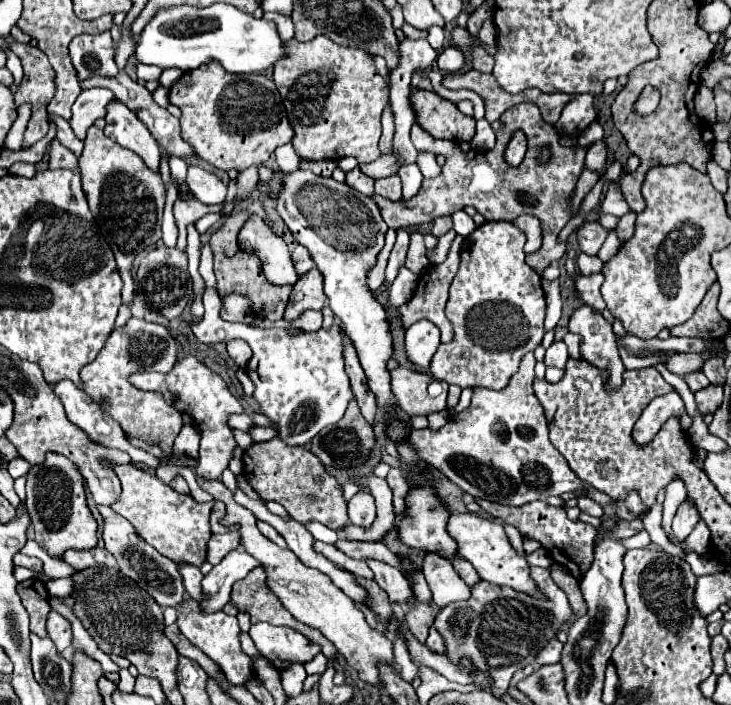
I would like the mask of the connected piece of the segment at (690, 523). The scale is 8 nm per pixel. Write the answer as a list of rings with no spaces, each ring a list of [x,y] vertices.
[[[683,502],[673,518],[673,536],[675,540],[683,542],[695,528],[695,524],[699,522],[699,514],[695,512],[695,508],[691,508],[691,502]]]

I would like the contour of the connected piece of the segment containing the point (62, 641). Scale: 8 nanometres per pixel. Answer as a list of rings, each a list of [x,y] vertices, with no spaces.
[[[51,610],[47,616],[47,634],[55,642],[57,650],[63,652],[71,644],[71,624],[59,612]]]

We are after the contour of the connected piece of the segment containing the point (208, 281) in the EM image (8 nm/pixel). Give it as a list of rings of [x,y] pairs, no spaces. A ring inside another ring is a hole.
[[[205,244],[201,248],[201,264],[199,264],[199,274],[205,280],[205,286],[215,288],[215,274],[213,274],[213,252],[209,248],[209,244]]]

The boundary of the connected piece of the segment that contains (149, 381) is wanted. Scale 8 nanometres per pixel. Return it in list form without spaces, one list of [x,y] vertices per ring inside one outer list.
[[[195,356],[181,358],[169,374],[143,372],[143,374],[133,374],[129,380],[133,386],[137,386],[141,390],[161,392],[166,402],[177,408],[181,414],[191,412],[193,420],[201,426],[201,448],[199,448],[197,472],[203,478],[211,478],[211,480],[221,478],[223,470],[227,468],[227,462],[233,456],[233,448],[235,448],[231,428],[227,426],[227,416],[233,412],[237,412],[237,414],[243,412],[237,398],[231,396],[231,392],[227,390],[227,384]]]

